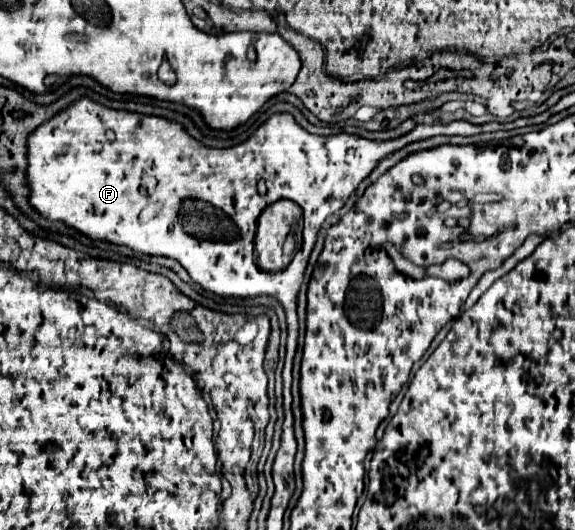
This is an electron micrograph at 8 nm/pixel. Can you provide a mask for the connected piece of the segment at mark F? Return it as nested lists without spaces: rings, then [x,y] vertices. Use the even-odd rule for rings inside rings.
[[[84,95],[78,101],[70,103],[66,109],[62,109],[60,113],[56,113],[54,117],[46,119],[28,135],[26,139],[26,149],[28,149],[26,177],[30,189],[28,203],[44,219],[52,223],[66,223],[94,241],[110,241],[114,245],[124,245],[138,253],[164,255],[176,259],[190,273],[192,281],[196,281],[206,291],[212,291],[216,295],[222,297],[270,295],[278,299],[288,319],[288,345],[286,345],[286,361],[284,361],[282,375],[290,375],[290,383],[292,383],[292,361],[298,347],[296,297],[300,291],[300,283],[304,277],[310,251],[316,243],[316,233],[324,223],[324,219],[342,207],[342,203],[350,197],[350,193],[358,187],[358,183],[378,165],[382,157],[412,141],[426,139],[432,135],[476,135],[484,131],[514,129],[520,125],[534,125],[534,123],[540,123],[540,115],[522,117],[512,123],[484,123],[484,125],[472,125],[468,121],[452,121],[446,125],[416,125],[410,133],[402,137],[388,139],[388,141],[370,141],[346,133],[334,137],[320,137],[320,135],[312,137],[312,133],[304,131],[290,113],[276,113],[266,123],[262,123],[244,143],[228,149],[214,149],[202,145],[176,121],[170,121],[166,117],[156,117],[156,115],[110,109]],[[106,129],[112,129],[116,133],[114,143],[106,143],[104,139]],[[182,197],[202,197],[204,201],[194,199],[194,205],[190,205],[186,203],[188,199],[182,201]],[[278,199],[292,199],[302,207],[306,215],[306,247],[302,247],[294,255],[292,263],[286,269],[276,273],[266,273],[252,259],[254,231],[256,231],[258,215],[264,211],[264,207],[268,207]],[[226,215],[234,223],[234,229],[226,229]],[[222,229],[224,229],[224,239],[198,239],[198,237],[222,237]]]

